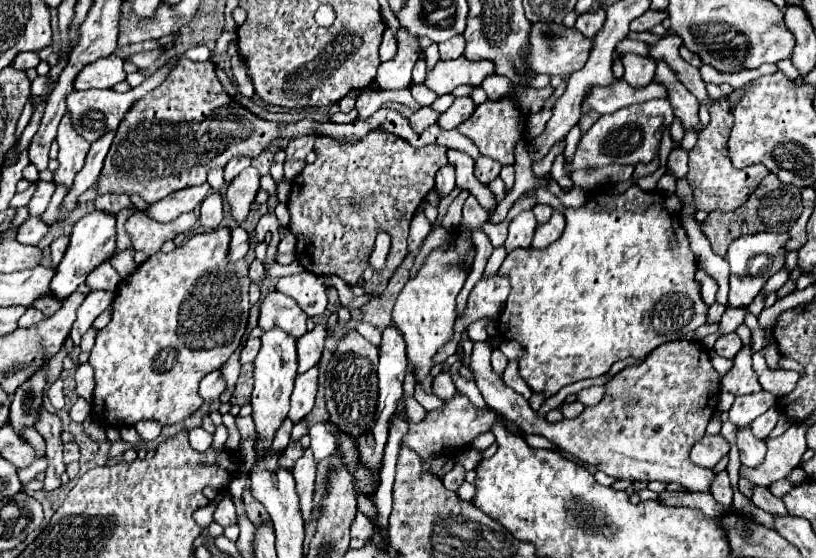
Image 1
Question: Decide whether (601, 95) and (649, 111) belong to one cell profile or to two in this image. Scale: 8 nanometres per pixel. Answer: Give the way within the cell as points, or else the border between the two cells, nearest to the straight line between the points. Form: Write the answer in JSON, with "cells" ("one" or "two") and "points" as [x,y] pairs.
{"cells":"two","points":[[601,115],[613,114],[620,110],[620,108],[641,104],[654,98],[667,98]]}

